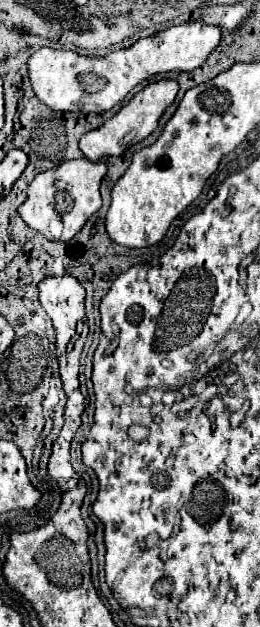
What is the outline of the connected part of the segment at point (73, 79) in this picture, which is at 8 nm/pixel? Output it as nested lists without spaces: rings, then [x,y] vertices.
[[[185,22],[171,26],[153,36],[141,38],[127,50],[111,52],[103,58],[87,58],[73,50],[39,48],[29,58],[29,78],[33,90],[41,102],[45,102],[55,112],[105,112],[119,104],[131,88],[155,74],[165,74],[171,70],[195,70],[209,54],[217,48],[221,40],[221,28],[205,22]]]

